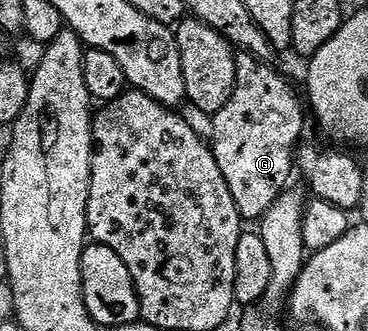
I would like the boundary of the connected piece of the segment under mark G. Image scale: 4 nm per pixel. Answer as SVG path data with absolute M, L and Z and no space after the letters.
M238 51L235 90L227 106L211 116L211 147L215 162L219 162L219 170L223 170L223 178L227 178L231 198L235 198L235 206L245 222L261 221L267 210L282 199L284 192L281 191L295 176L295 153L302 143L301 131L305 128L306 109L302 97L300 100L293 93L292 86L273 66L249 52Z

